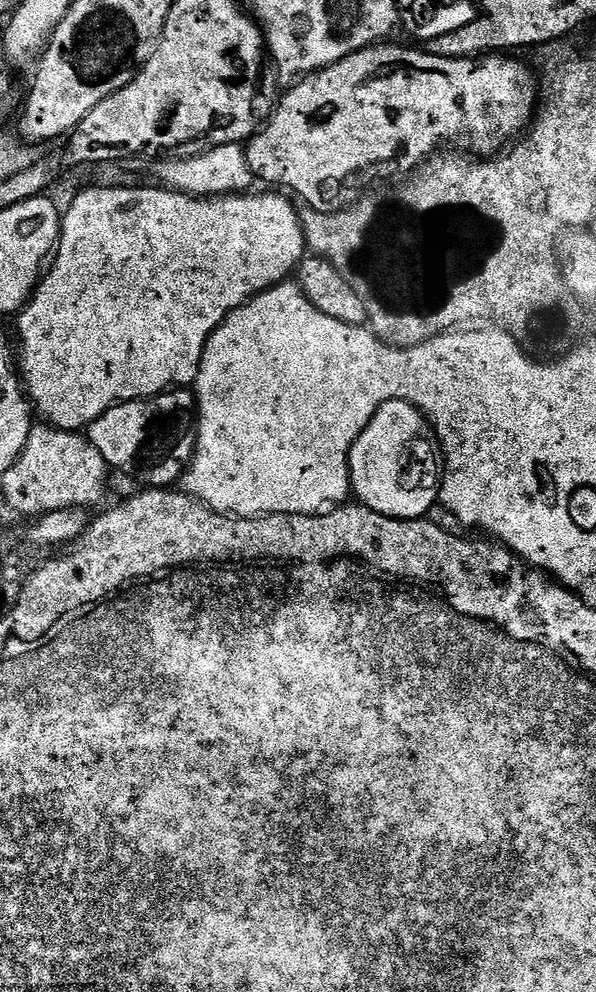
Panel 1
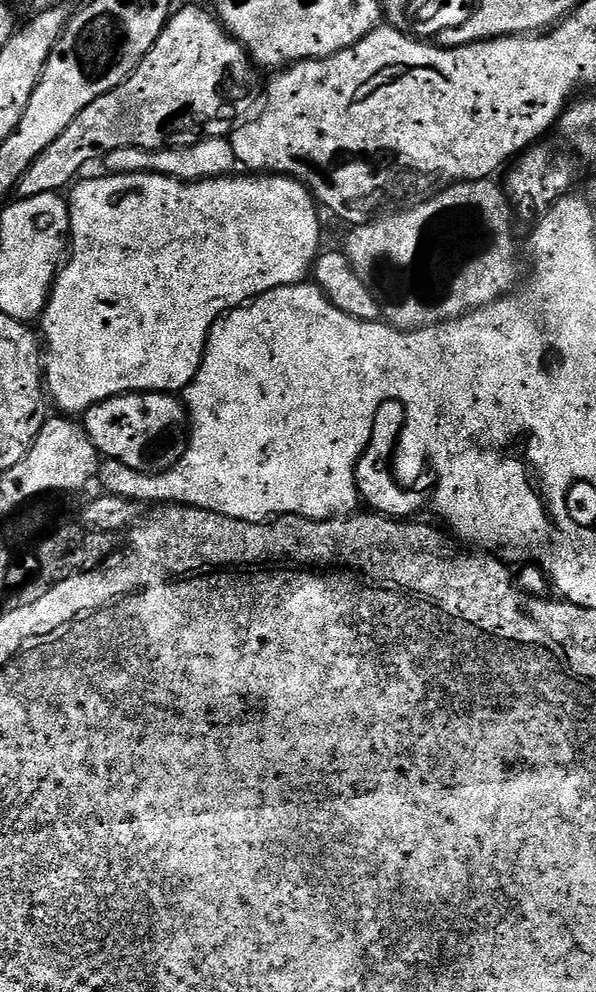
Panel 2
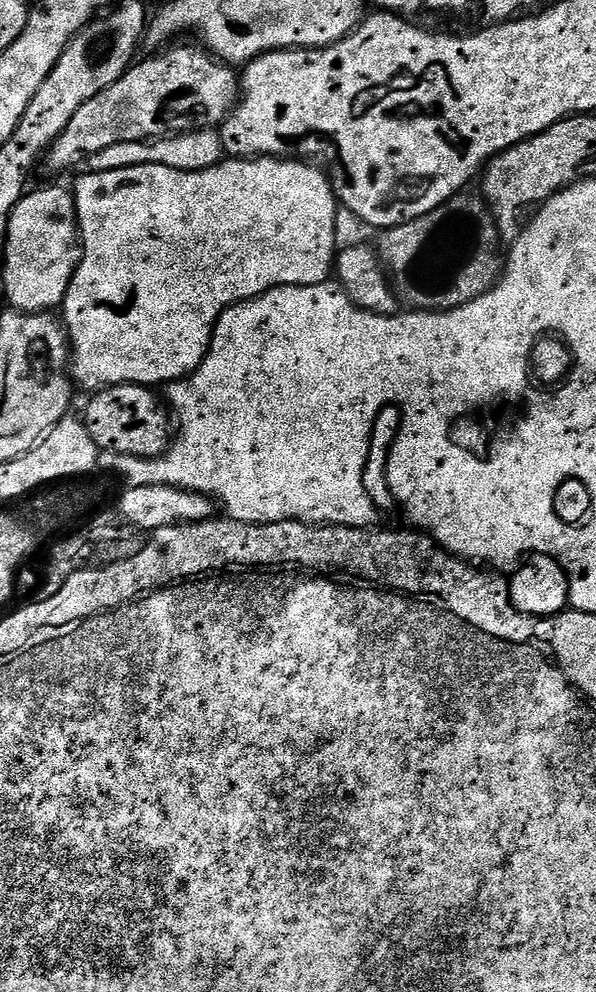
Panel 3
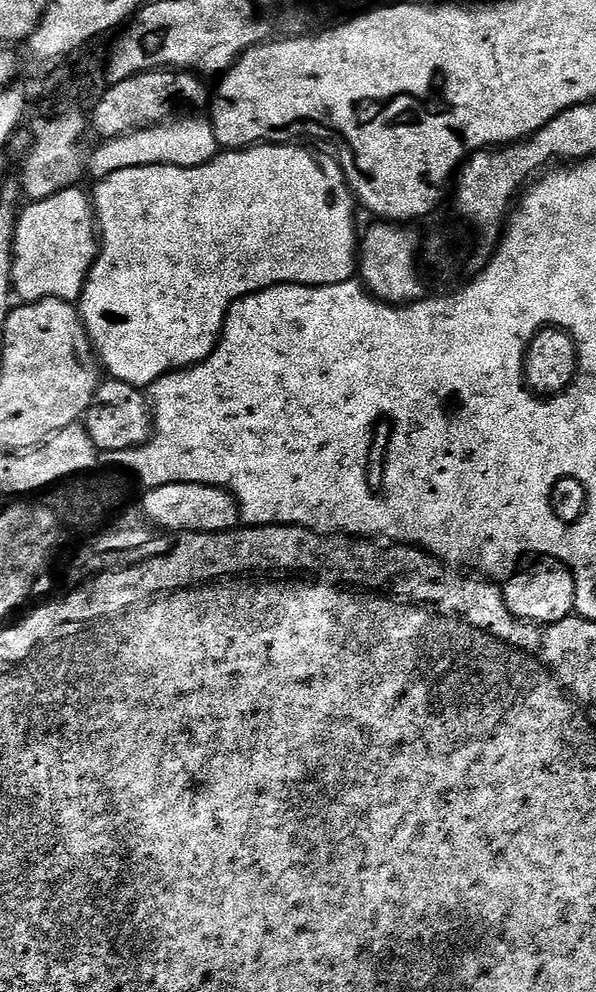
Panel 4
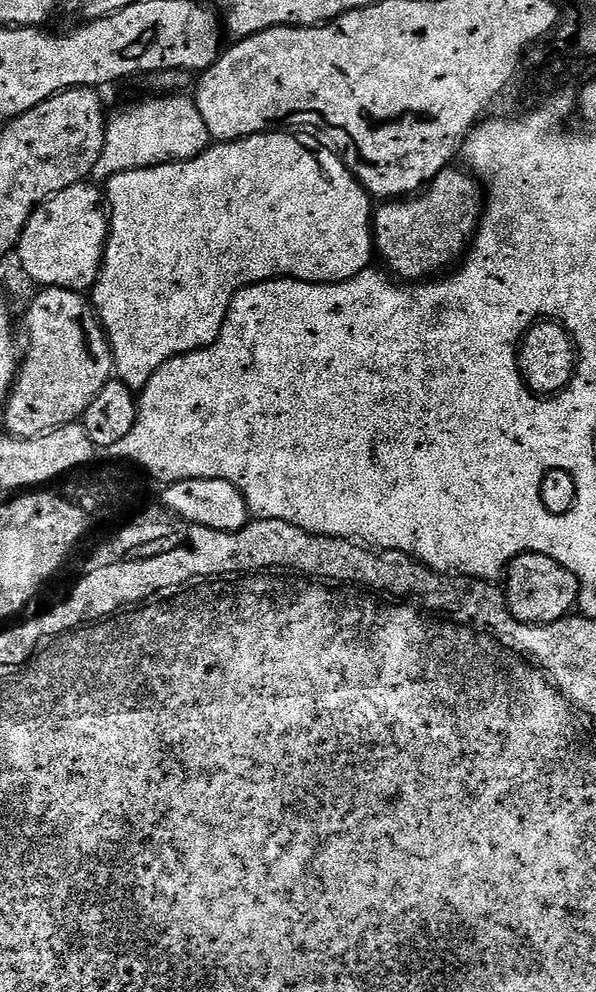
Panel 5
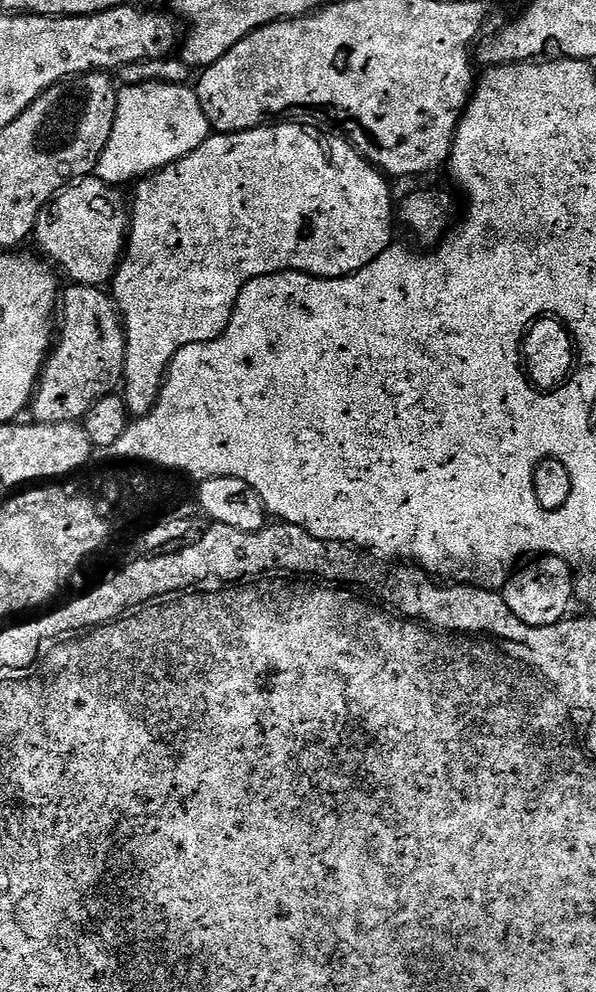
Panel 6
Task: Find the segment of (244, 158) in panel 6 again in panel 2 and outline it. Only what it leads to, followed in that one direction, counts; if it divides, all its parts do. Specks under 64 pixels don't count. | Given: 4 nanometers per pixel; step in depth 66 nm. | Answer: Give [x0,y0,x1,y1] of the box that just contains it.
[42,172,322,414]

